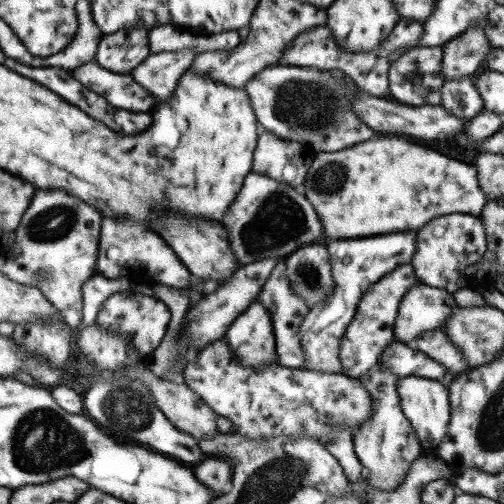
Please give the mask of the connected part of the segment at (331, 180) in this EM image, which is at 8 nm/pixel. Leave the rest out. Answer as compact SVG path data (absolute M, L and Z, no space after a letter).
M380 136L338 152L317 152L301 192L320 215L320 222L324 226L320 241L324 246L328 246L332 240L361 239L376 234L406 232L424 226L436 216L454 212L479 216L488 202L480 188L479 180L476 180L474 166L452 160L436 150L412 144L400 136Z

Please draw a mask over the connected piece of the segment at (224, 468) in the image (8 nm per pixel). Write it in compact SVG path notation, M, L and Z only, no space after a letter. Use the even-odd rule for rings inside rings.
M205 456L204 460L193 469L196 479L218 496L226 493L232 484L232 466L224 460Z

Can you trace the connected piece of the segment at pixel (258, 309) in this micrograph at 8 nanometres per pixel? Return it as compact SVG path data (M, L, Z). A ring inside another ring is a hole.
M258 300L238 315L222 338L244 367L262 369L277 362L274 327L270 312Z

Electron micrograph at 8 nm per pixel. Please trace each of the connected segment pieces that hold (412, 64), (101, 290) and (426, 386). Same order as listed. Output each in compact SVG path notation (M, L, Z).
M414 46L403 56L400 56L396 63L390 64L389 92L387 97L411 107L424 105L440 106L442 104L441 88L444 84L443 49L442 46Z
M97 273L84 282L82 288L82 320L81 326L90 326L96 321L97 314L109 296L114 293L128 291L130 280L126 277L109 279Z
M418 376L399 378L396 386L400 394L402 411L416 432L416 437L422 445L422 452L437 452L440 442L446 435L451 416L449 388L438 380Z

